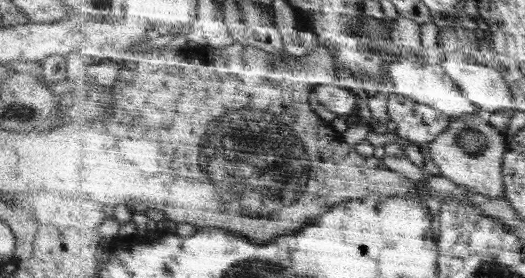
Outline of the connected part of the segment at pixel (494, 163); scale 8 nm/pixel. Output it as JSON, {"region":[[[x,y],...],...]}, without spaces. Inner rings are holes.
{"region":[[[485,114],[451,115],[449,118],[453,118],[451,127],[441,133],[434,143],[427,145],[434,163],[441,169],[441,175],[469,187],[469,191],[483,193],[492,199],[505,197],[507,184],[504,169],[509,148],[505,131],[493,126]]]}

